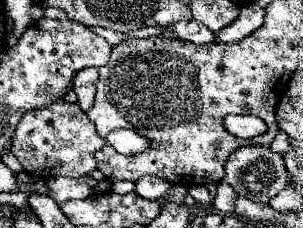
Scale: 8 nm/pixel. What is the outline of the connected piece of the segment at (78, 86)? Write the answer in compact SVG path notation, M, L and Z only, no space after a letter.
M83 69L73 77L73 91L77 93L77 105L83 111L89 111L93 105L97 81L99 81L97 69Z

